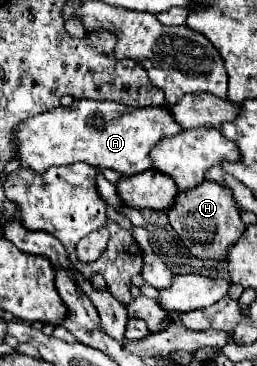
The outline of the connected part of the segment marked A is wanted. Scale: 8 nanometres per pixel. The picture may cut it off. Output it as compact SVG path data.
M75 100L73 106L51 110L27 118L17 128L21 166L43 172L49 166L67 166L87 162L95 168L113 168L123 176L135 176L153 166L151 150L167 136L175 136L183 128L173 118L171 110L161 108L131 108L115 102Z

